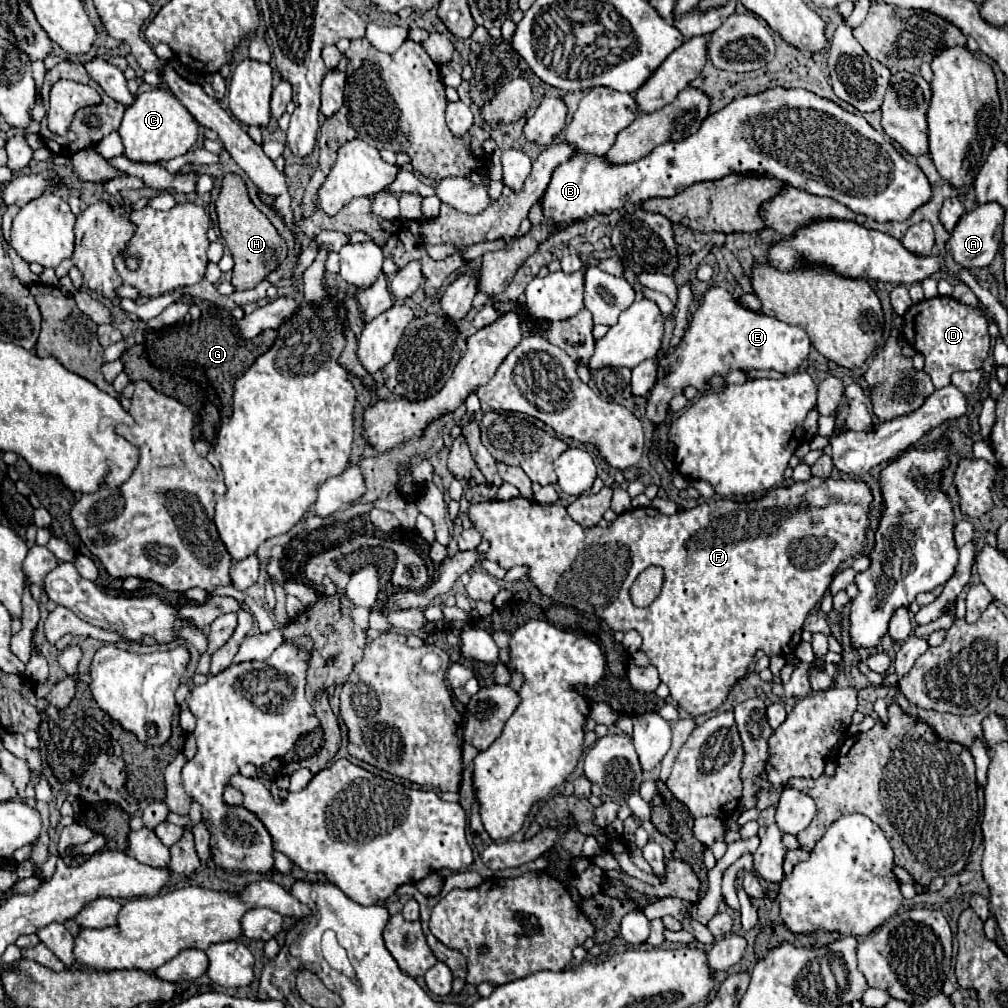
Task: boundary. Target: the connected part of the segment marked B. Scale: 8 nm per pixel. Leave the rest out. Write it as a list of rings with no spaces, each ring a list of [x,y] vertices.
[[[768,88],[764,92],[732,100],[722,110],[710,114],[702,128],[680,140],[656,146],[648,156],[632,164],[606,164],[600,156],[572,156],[560,164],[542,196],[542,214],[554,222],[576,222],[596,214],[612,214],[630,204],[642,204],[650,198],[666,198],[682,192],[696,182],[718,180],[728,174],[766,174],[788,186],[800,188],[816,196],[828,196],[850,208],[854,214],[864,214],[876,222],[908,220],[914,208],[930,200],[930,182],[924,172],[906,160],[892,146],[886,134],[876,132],[860,114],[840,108],[804,88]]]

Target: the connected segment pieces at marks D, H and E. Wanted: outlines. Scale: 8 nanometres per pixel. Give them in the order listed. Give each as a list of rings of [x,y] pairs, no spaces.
[[[936,296],[914,304],[904,314],[904,340],[926,358],[924,372],[932,378],[936,388],[950,384],[950,376],[956,370],[980,370],[990,352],[988,320],[978,308],[956,302],[954,298]]]
[[[226,174],[220,196],[216,200],[216,212],[218,212],[224,244],[230,248],[232,258],[234,258],[232,286],[236,290],[250,290],[256,284],[260,284],[272,270],[276,270],[280,262],[284,262],[286,252],[288,252],[286,242],[270,224],[270,220],[250,202],[246,184],[238,174]]]
[[[712,286],[706,290],[700,308],[688,320],[688,328],[674,352],[664,350],[664,356],[656,358],[658,368],[664,370],[664,376],[654,384],[646,418],[658,426],[666,420],[668,404],[674,396],[682,394],[684,388],[694,386],[704,392],[710,388],[712,376],[726,376],[730,370],[778,370],[790,374],[796,370],[810,352],[810,338],[802,328],[788,326],[776,318],[760,316],[756,312],[740,306],[740,302],[724,288]]]

